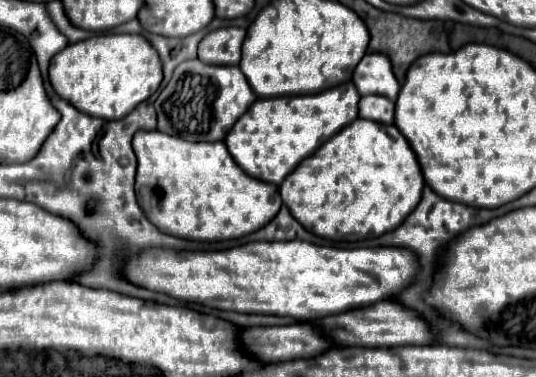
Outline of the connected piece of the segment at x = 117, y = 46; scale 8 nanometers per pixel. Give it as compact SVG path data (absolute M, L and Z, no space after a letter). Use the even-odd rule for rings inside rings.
M100 34L68 44L50 60L48 74L54 90L80 112L118 120L160 88L162 60L156 48L140 34Z

